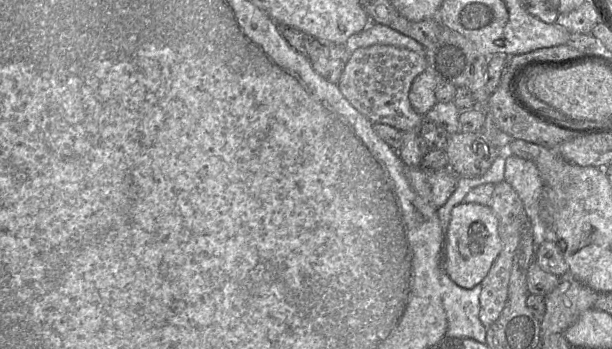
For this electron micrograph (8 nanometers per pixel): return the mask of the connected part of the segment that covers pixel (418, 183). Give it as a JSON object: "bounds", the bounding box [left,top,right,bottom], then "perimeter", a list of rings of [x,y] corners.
{"bounds":[405,167,458,209],"perimeter":[[[406,167],[405,175],[413,190],[436,209],[445,205],[457,186],[458,176],[450,169],[425,170]]]}

